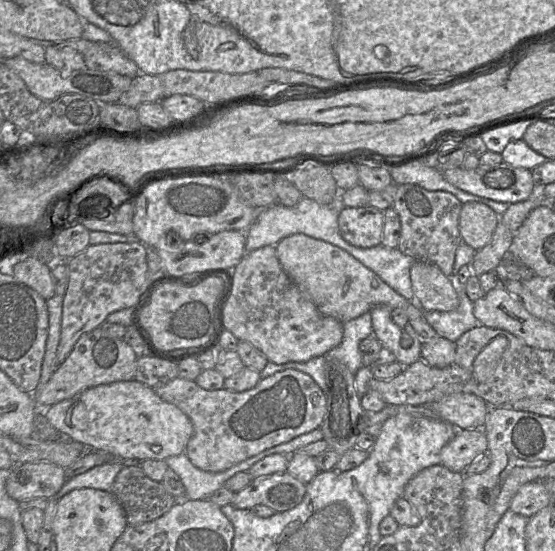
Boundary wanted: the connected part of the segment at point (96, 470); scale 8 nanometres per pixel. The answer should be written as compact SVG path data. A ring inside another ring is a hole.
M113 459L102 465L95 466L92 469L84 473L76 475L72 478L68 478L67 481L62 486L62 488L60 489L60 491L56 493L52 498L54 498L55 500L59 500L59 498L61 499L63 496L65 496L69 492L75 489L80 489L80 488L94 488L94 489L99 489L99 490L106 491L106 492L111 492L113 482L117 474L124 467L125 463L139 463L139 462L124 462L124 461Z

